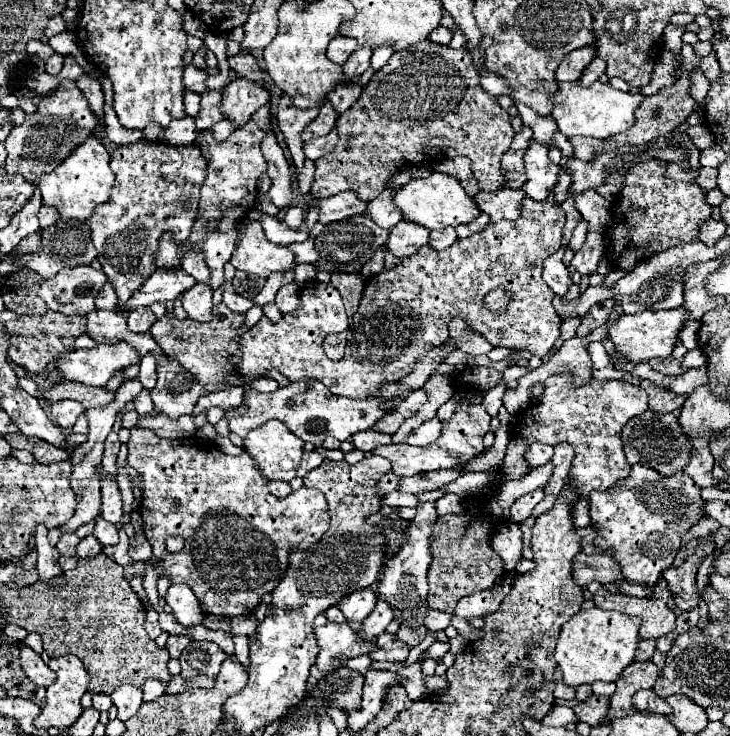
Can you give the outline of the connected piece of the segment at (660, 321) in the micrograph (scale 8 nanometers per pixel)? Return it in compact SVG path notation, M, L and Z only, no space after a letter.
M675 308L675 310L659 310L659 312L651 312L651 310L643 310L637 312L633 316L621 314L607 330L607 338L613 342L615 346L615 354L619 356L621 362L647 362L655 356L659 358L667 358L671 356L675 342L677 342L677 334L681 330L681 326L689 320L689 314L685 308Z

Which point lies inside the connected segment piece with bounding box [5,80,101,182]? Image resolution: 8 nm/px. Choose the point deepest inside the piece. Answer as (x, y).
(63, 120)

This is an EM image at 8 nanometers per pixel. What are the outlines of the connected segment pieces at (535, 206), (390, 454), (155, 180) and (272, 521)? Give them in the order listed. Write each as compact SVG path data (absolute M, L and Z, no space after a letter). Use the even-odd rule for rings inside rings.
M553 196L545 202L533 202L531 198L525 198L521 218L515 222L501 220L501 222L489 224L487 230L473 234L465 240L457 240L451 248L443 252L437 252L429 244L425 244L415 256L405 258L401 266L393 270L383 270L381 274L371 276L367 280L363 298L353 316L353 328L348 328L349 320L342 298L333 284L315 282L315 284L303 286L299 292L297 310L283 314L283 318L275 324L267 318L261 318L249 332L243 334L239 372L245 374L247 378L257 378L265 370L275 368L283 376L287 376L291 382L299 382L303 378L319 380L337 396L351 396L361 400L373 394L375 390L379 390L383 382L405 378L411 372L415 362L423 360L431 348L441 346L449 338L447 324L457 314L468 314L466 322L493 346L527 350L533 356L543 358L561 336L561 318L551 306L551 300L555 294L543 282L541 272L543 272L543 260L553 252L557 252L557 248L561 246L563 226L565 226L565 212L553 204ZM495 288L503 288L503 290L509 288L509 292L513 292L511 306L499 314L493 314L483 306L483 296ZM345 330L347 332L353 330L347 340L345 358L329 360L323 352L325 336Z
M459 402L455 414L449 420L441 422L441 436L431 442L429 446L417 448L409 444L389 444L389 446L379 446L373 450L373 454L379 454L387 458L393 466L395 476L417 476L421 472L433 472L441 468L463 468L471 458L481 454L483 448L483 438L489 432L489 414L481 404L469 404L469 402Z
M139 140L111 152L111 170L115 172L111 200L97 206L87 224L97 248L97 260L119 296L119 306L123 306L151 272L159 268L155 264L159 236L171 232L179 244L189 238L199 208L199 188L205 180L207 160L195 144L171 146L163 140Z
M133 428L129 438L127 464L143 474L143 498L139 512L143 516L143 532L153 548L151 564L167 574L171 584L187 584L199 600L205 614L235 618L251 614L261 598L281 582L289 562L289 552L295 548L311 548L319 536L329 528L329 512L323 492L317 488L299 488L287 498L277 498L267 490L267 482L253 466L253 458L243 452L241 456L223 454L213 442L199 436L167 440L159 438L153 430ZM183 536L185 548L177 554L165 550L165 538Z

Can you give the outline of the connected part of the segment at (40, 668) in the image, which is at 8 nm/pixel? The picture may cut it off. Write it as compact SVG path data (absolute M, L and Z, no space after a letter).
M21 644L21 656L19 656L19 660L21 660L21 668L23 668L23 672L27 674L27 678L31 680L31 682L35 682L37 686L49 686L49 684L53 684L55 682L55 672L41 660L41 656L39 654L35 654L29 646L25 646L25 644Z

